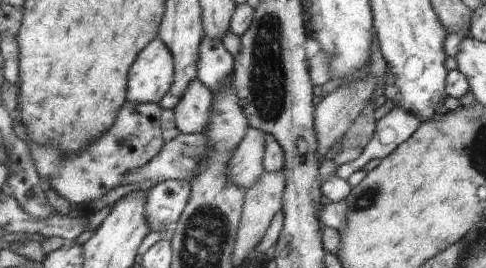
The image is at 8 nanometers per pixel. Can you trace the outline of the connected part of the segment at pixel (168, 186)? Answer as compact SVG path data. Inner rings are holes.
M167 180L156 184L149 191L147 219L151 229L160 232L164 227L175 228L186 212L188 183Z

